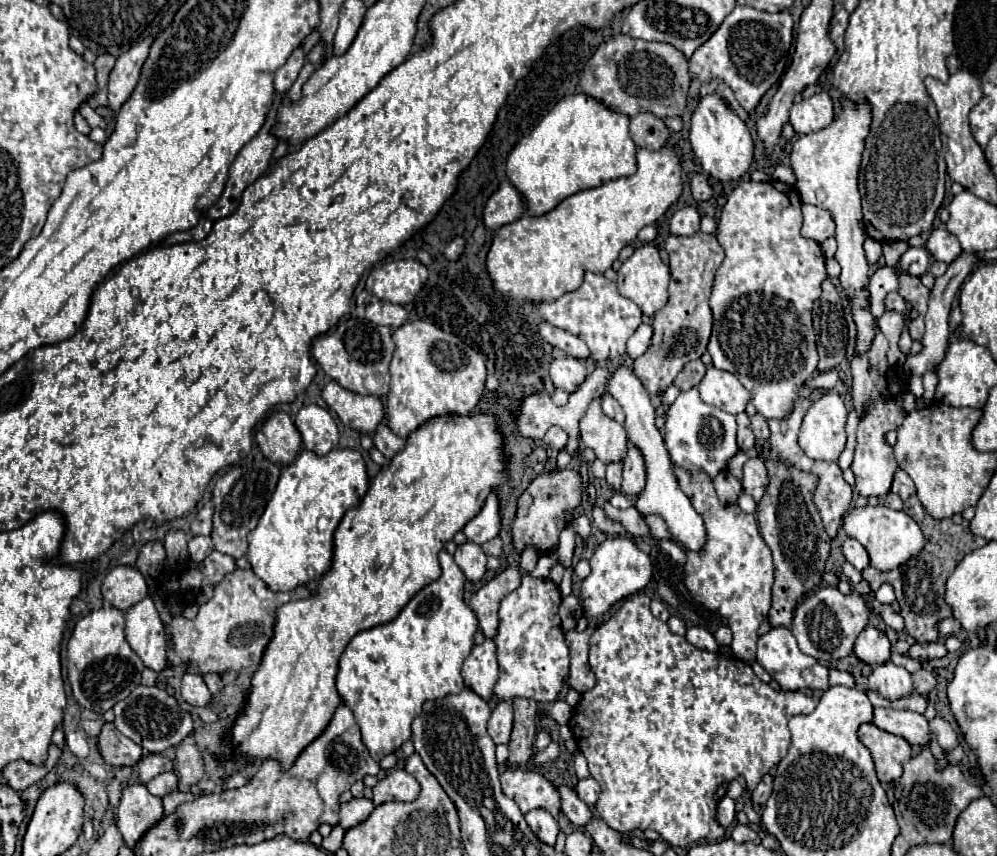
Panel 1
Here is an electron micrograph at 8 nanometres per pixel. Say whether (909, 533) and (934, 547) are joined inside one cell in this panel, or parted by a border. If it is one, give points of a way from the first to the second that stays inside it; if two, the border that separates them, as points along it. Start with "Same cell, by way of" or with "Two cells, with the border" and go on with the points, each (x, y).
Two cells, with the border (893, 570), (909, 561), (910, 557), (918, 555), (925, 543), (923, 531), (919, 528), (917, 522), (903, 509)

